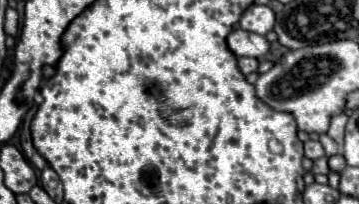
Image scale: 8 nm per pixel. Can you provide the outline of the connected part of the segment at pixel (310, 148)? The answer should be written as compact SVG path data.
M309 140L309 142L305 142L305 156L311 158L311 160L317 160L317 158L325 156L325 150L323 150L321 142L317 142L317 140Z

